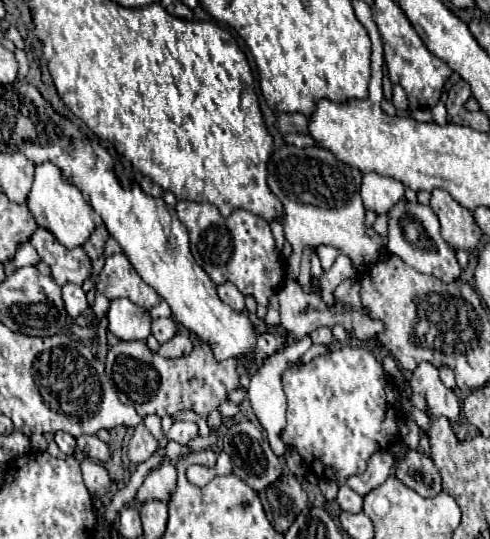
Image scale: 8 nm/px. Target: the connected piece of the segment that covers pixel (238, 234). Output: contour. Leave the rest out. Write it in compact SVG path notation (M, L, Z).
M177 201L175 205L179 221L187 227L191 239L191 253L197 265L211 277L215 285L233 283L245 297L251 295L257 305L269 307L269 299L285 281L285 259L275 249L269 223L245 209L235 209L229 217L223 217L213 203Z

